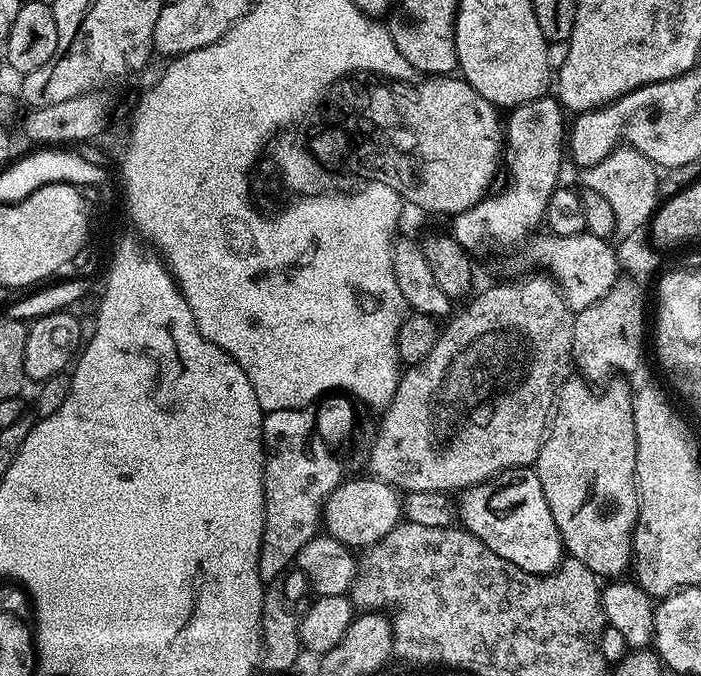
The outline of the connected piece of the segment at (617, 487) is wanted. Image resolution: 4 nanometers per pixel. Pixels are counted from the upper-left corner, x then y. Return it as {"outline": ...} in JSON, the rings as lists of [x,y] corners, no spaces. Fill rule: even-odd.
{"outline":[[[569,378],[560,386],[556,393],[556,407],[548,425],[548,434],[534,465],[538,474],[538,482],[542,482],[542,494],[546,494],[546,502],[550,506],[550,514],[554,514],[554,526],[558,526],[560,537],[564,543],[565,553],[571,559],[582,562],[598,578],[620,578],[629,571],[632,564],[632,531],[636,528],[638,514],[638,494],[636,493],[636,439],[634,438],[634,414],[632,413],[633,393],[624,388],[612,388],[599,396],[591,392],[589,385],[580,378]]]}

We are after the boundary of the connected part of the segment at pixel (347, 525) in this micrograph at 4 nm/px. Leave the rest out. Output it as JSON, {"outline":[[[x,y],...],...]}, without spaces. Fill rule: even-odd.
{"outline":[[[376,477],[345,479],[328,496],[322,509],[322,524],[327,535],[353,550],[372,547],[396,528],[402,520],[402,498],[399,491]]]}

